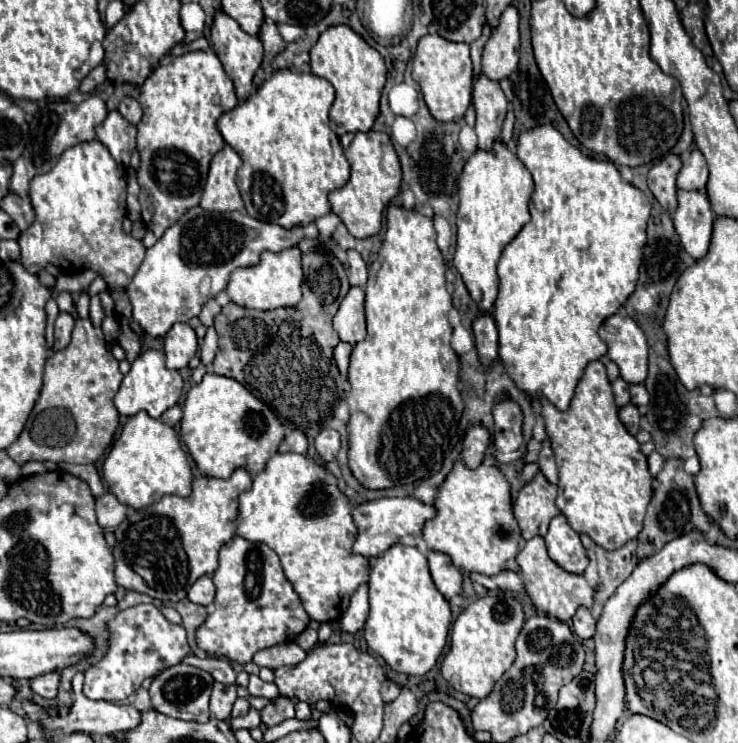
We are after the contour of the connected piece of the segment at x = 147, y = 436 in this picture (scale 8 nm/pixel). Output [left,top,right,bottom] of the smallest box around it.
[103,411,193,509]

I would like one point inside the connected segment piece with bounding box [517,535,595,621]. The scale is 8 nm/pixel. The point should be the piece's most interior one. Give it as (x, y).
(553, 590)

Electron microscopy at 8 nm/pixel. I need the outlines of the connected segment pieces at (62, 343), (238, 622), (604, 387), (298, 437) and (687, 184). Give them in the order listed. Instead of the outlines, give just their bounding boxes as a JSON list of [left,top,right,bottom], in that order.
[[51,313,75,353],[195,535,309,665],[541,361,653,551],[279,429,307,453],[677,149,707,191]]

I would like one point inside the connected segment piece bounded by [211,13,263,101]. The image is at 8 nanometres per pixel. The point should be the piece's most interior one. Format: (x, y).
(241, 54)

